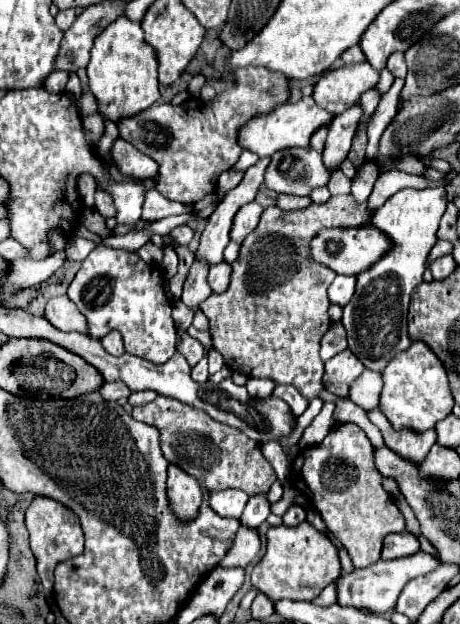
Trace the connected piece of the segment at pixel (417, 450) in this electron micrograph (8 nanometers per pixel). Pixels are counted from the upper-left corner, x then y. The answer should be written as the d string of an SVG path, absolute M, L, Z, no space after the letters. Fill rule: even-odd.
M374 408L368 412L368 418L372 420L372 424L378 426L382 438L384 438L384 444L394 452L394 454L400 454L402 458L408 458L416 464L420 464L428 450L436 444L436 432L434 430L428 430L428 432L422 432L422 434L414 434L412 430L392 430L390 422L386 420L386 416L380 412L380 408Z

